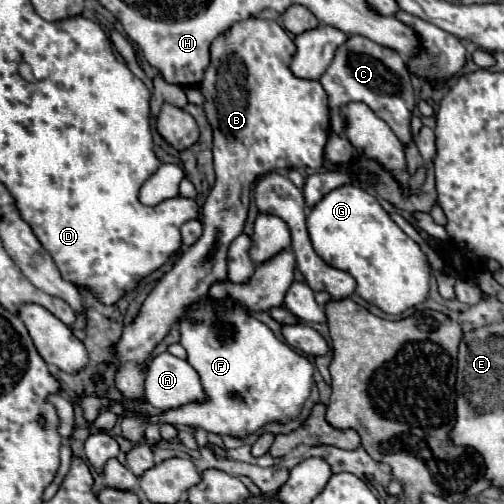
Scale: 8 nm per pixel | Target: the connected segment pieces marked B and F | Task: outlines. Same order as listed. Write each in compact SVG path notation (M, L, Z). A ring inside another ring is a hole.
M250 17L234 23L228 33L212 43L210 51L212 59L200 91L206 97L204 111L214 129L216 183L202 207L204 233L158 281L136 319L124 327L116 343L120 365L116 387L128 399L144 397L144 359L166 337L170 327L184 317L194 301L208 293L212 283L228 279L226 251L248 219L250 185L274 169L318 169L324 161L324 145L330 135L328 95L320 81L302 79L290 71L296 45L284 27L270 19Z
M202 301L198 311L194 311L188 319L194 319L192 323L182 319L180 321L180 345L188 353L188 363L196 369L200 375L202 387L204 387L204 399L192 401L188 405L180 405L176 409L168 409L160 415L146 417L146 423L170 423L170 425L200 425L206 431L218 433L218 435L236 435L244 437L248 433L258 431L268 421L288 421L300 413L302 403L310 395L312 387L312 363L290 349L286 343L276 339L276 335L262 325L262 321L254 319L242 309L228 311L222 303L214 301ZM236 391L240 399L230 399L230 393Z

